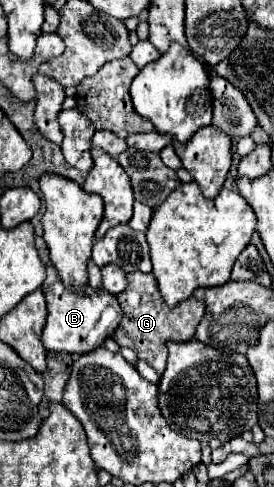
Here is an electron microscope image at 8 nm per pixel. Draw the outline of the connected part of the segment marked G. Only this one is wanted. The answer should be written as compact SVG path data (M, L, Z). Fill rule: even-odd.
M143 272L127 274L127 288L121 294L117 294L117 300L123 308L123 320L111 338L119 346L135 350L139 360L145 360L159 374L165 372L165 362L167 362L165 342L167 340L177 340L177 342L191 340L195 336L197 324L201 322L201 318L205 314L205 304L201 300L197 300L195 296L179 302L175 308L169 308L159 294L155 276L143 274Z

